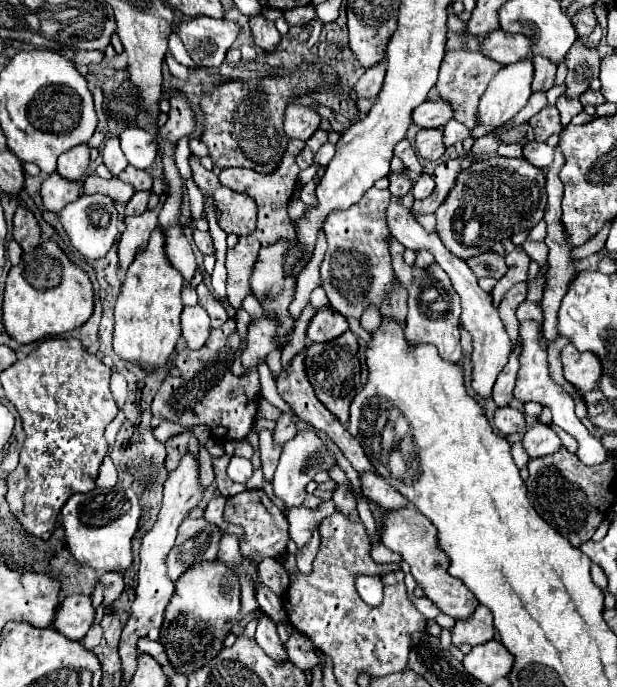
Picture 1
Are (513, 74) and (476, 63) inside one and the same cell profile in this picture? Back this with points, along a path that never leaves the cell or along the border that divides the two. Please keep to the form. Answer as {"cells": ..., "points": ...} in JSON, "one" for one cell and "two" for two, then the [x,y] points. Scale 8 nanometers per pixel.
{"cells":"two","points":[[478,125],[477,114],[481,96],[486,92],[486,87],[489,87],[489,82],[501,70],[502,65]]}

